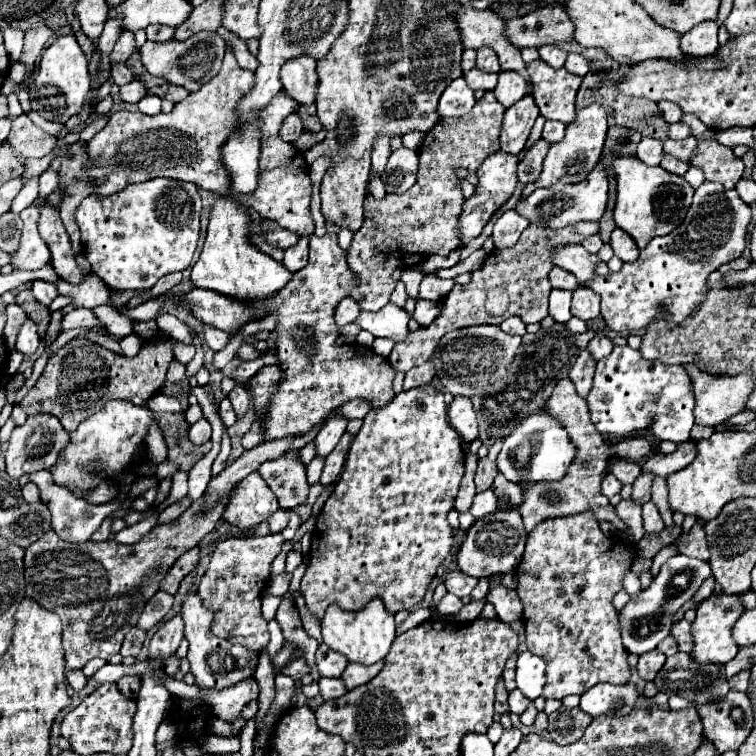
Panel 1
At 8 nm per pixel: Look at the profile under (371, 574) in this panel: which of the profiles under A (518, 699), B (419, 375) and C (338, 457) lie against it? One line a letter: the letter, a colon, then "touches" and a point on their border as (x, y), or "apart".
A: apart
B: touches (417, 386)
C: touches (345, 460)

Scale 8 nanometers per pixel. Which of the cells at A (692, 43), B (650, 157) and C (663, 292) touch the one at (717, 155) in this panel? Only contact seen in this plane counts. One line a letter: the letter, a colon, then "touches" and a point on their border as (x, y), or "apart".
A: apart
B: apart
C: touches (720, 184)

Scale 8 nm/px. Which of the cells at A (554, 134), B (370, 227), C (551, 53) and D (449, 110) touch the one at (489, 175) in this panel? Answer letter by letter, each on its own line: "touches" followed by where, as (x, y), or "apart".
A: apart
B: touches (458, 223)
C: apart
D: apart

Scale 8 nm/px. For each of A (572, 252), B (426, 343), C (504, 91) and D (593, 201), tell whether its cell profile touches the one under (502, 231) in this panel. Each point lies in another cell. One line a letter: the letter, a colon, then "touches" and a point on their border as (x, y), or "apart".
A: apart
B: touches (517, 240)
C: apart
D: touches (522, 215)

